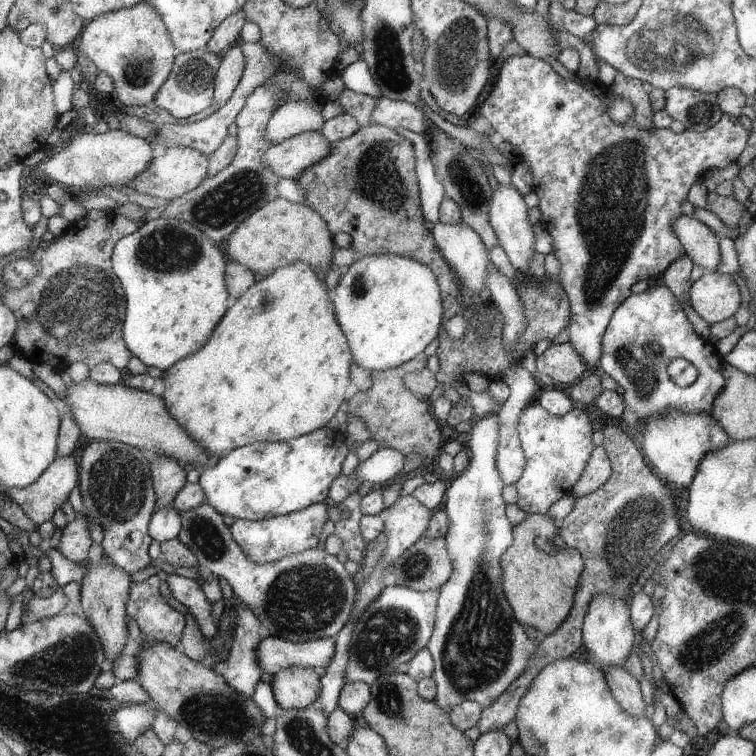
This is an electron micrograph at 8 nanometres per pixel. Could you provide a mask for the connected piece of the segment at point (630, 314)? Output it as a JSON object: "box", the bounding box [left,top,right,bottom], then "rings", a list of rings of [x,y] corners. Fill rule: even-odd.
{"box":[599,286,725,422],"rings":[[[667,286],[647,288],[641,294],[627,296],[613,312],[601,338],[599,372],[601,376],[611,376],[623,388],[627,410],[637,416],[637,422],[645,422],[653,416],[665,416],[669,410],[679,410],[679,414],[709,414],[715,396],[725,386],[721,368],[719,352],[693,332],[683,308]],[[675,358],[683,358],[697,368],[697,378],[691,386],[679,388],[667,376],[665,368]]]}

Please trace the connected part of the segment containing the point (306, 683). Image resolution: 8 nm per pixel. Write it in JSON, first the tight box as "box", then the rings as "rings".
{"box":[271,666,321,712],"rings":[[[293,666],[273,674],[271,688],[281,710],[301,712],[319,698],[321,678],[317,678],[317,674],[311,668]]]}

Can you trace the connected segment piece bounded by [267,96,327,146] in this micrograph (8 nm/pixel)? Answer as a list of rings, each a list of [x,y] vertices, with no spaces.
[[[317,96],[313,102],[287,102],[283,104],[267,124],[267,138],[275,144],[299,136],[303,132],[319,132],[323,128],[321,110],[327,100]]]

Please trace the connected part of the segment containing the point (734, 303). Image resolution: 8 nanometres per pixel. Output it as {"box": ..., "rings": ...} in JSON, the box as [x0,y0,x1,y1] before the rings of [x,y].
{"box":[689,272,741,326],"rings":[[[705,272],[693,282],[689,302],[691,308],[711,326],[737,314],[741,308],[741,294],[731,274]]]}

